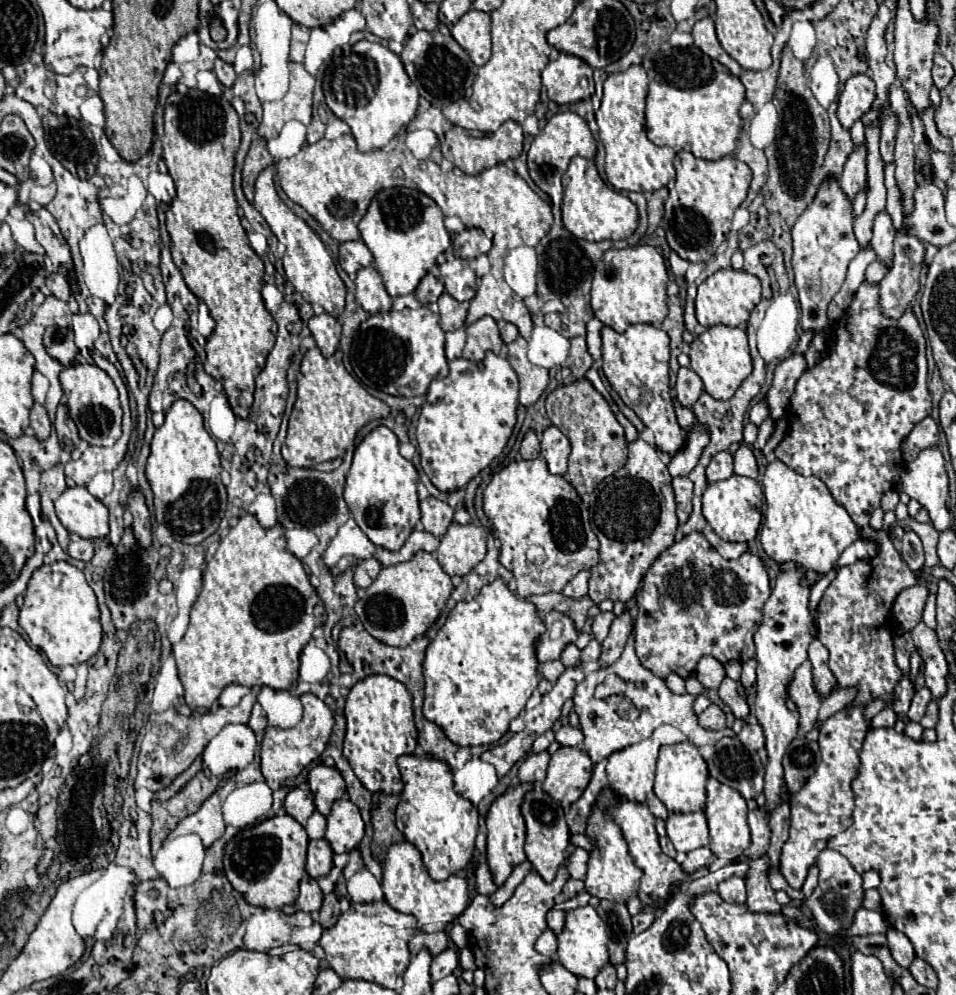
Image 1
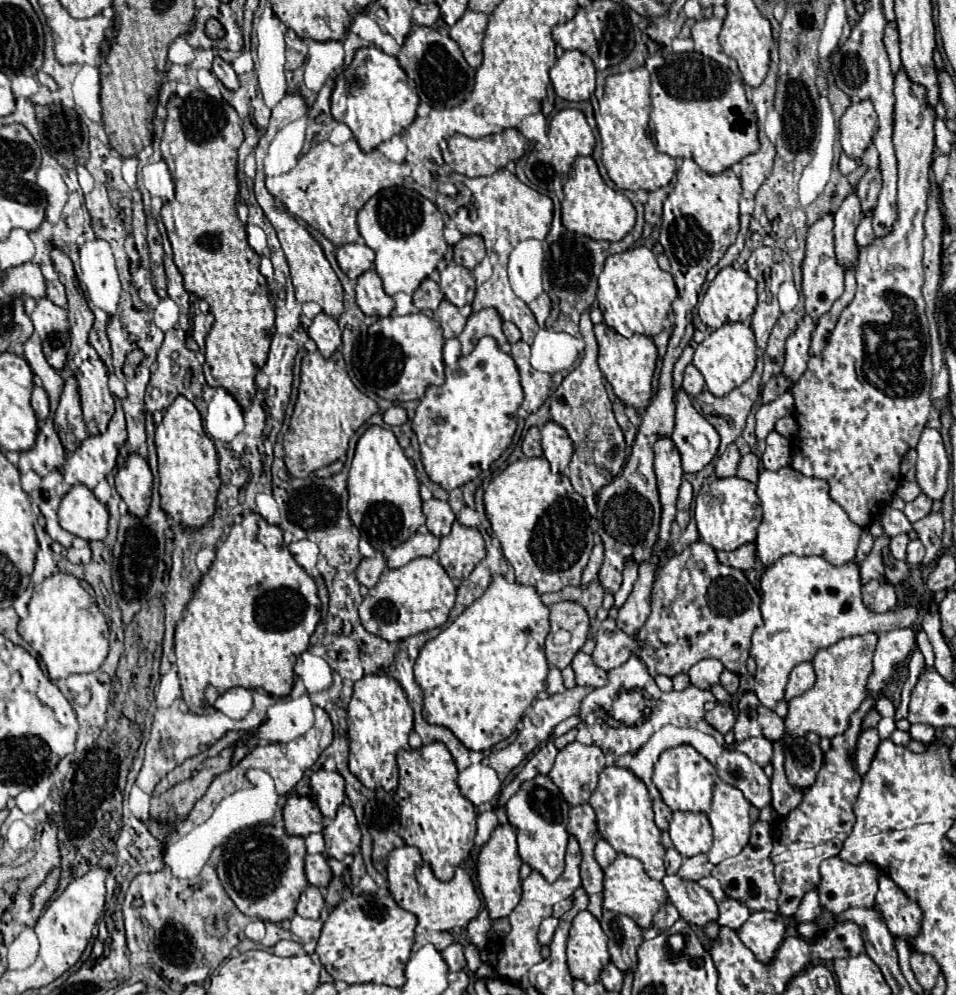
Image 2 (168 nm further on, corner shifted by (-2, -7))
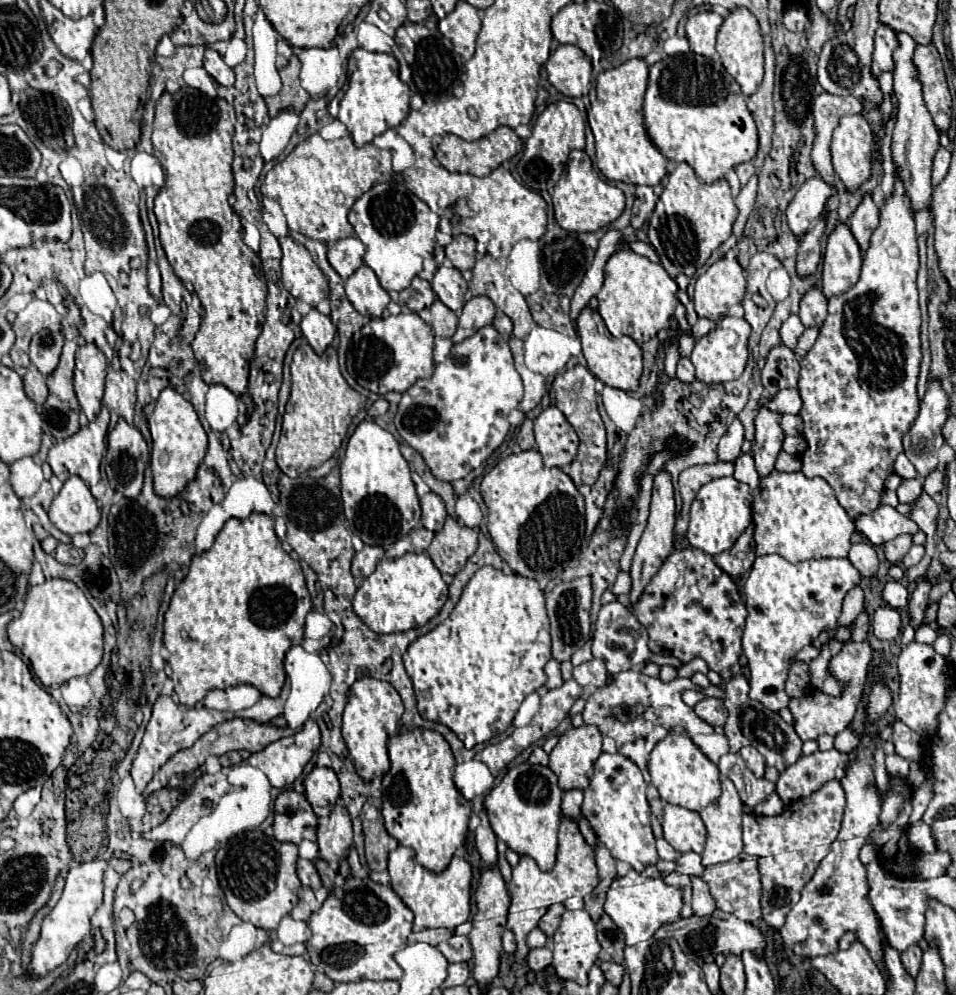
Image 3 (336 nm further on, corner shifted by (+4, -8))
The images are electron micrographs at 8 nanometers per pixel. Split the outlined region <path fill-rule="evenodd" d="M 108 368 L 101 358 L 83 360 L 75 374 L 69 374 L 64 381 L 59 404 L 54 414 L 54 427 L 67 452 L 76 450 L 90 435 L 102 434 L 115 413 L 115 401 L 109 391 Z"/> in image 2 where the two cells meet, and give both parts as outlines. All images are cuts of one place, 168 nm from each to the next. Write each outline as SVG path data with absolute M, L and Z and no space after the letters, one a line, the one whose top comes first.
M101 358L83 360L74 376L77 379L82 416L90 435L102 434L115 413L109 391L108 368Z
M69 374L64 381L54 416L54 427L67 452L76 450L83 440L90 437L82 416L78 383L74 374Z

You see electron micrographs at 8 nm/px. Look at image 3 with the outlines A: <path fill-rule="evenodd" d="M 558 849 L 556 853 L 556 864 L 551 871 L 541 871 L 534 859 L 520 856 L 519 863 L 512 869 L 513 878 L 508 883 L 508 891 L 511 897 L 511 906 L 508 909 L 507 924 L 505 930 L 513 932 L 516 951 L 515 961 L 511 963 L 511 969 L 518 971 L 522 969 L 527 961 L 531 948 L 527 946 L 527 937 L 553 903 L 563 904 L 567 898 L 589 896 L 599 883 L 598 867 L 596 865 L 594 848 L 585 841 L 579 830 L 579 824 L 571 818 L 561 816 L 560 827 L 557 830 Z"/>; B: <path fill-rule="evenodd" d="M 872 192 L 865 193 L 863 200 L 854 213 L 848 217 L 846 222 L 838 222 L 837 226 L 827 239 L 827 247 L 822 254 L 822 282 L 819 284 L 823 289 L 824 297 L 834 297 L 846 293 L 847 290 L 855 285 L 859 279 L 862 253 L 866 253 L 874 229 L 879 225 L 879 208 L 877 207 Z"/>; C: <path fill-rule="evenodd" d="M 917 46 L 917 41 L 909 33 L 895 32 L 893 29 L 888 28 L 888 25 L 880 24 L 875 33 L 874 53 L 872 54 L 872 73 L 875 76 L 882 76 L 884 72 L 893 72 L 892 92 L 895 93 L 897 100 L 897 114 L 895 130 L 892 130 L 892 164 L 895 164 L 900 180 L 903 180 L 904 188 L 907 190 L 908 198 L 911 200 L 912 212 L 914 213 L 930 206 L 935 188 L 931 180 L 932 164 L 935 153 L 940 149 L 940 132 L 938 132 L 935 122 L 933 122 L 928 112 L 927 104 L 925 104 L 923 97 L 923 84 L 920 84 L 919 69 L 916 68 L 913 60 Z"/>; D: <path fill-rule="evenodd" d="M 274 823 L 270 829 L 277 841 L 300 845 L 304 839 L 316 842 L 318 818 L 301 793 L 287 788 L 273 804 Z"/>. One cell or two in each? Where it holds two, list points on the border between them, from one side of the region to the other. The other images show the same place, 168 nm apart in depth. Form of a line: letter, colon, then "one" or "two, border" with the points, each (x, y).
A: one
B: two, border (847, 221), (850, 232), (862, 252)
C: two, border (896, 32), (894, 35), (897, 44), (893, 51), (893, 72)
D: one

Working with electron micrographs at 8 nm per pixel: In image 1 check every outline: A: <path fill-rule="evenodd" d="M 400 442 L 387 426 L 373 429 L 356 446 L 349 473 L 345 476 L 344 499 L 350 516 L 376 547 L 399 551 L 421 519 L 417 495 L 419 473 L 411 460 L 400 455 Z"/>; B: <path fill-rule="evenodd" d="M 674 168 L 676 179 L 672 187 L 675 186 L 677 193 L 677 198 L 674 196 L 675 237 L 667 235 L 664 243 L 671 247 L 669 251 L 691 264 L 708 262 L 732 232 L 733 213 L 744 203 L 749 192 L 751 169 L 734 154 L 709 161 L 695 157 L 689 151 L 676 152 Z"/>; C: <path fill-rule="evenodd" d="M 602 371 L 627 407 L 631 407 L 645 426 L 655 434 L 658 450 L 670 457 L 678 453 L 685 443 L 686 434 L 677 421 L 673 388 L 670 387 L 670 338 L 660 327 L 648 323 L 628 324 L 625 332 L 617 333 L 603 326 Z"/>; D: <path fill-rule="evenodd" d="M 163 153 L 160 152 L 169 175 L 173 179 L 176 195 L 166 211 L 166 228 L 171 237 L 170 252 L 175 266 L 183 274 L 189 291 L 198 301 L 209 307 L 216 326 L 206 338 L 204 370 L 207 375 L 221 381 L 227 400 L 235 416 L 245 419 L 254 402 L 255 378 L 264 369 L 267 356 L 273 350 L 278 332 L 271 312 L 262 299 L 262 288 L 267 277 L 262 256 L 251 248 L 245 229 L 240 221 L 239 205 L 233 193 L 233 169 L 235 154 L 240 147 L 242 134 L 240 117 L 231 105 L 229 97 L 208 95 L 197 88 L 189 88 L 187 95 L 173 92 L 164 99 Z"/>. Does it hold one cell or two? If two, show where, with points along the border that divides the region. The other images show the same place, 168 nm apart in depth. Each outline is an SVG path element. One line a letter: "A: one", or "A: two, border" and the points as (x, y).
A: one
B: one
C: one
D: one

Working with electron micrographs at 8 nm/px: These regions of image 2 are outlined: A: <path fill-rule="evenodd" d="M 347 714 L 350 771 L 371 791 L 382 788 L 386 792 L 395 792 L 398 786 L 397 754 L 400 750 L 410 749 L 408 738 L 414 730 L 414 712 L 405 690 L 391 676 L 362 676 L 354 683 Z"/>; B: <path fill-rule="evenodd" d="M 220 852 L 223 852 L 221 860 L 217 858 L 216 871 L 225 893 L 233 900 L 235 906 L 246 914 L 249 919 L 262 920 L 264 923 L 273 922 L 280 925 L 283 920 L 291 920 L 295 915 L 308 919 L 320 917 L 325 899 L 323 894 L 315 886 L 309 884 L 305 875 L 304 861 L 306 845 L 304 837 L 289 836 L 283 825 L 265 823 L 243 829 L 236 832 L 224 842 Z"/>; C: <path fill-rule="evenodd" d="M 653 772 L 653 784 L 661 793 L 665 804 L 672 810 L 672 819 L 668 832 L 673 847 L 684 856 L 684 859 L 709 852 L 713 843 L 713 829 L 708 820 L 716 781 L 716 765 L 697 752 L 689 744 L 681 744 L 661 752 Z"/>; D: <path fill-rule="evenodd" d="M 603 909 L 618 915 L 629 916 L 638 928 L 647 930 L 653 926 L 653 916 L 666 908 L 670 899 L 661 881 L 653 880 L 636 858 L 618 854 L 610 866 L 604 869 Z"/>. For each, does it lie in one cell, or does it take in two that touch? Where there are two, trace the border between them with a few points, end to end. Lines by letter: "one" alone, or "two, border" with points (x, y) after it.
A: one
B: two, border (310, 885), (298, 897), (295, 906), (296, 914)
C: two, border (672, 811), (702, 811), (706, 813)
D: one

